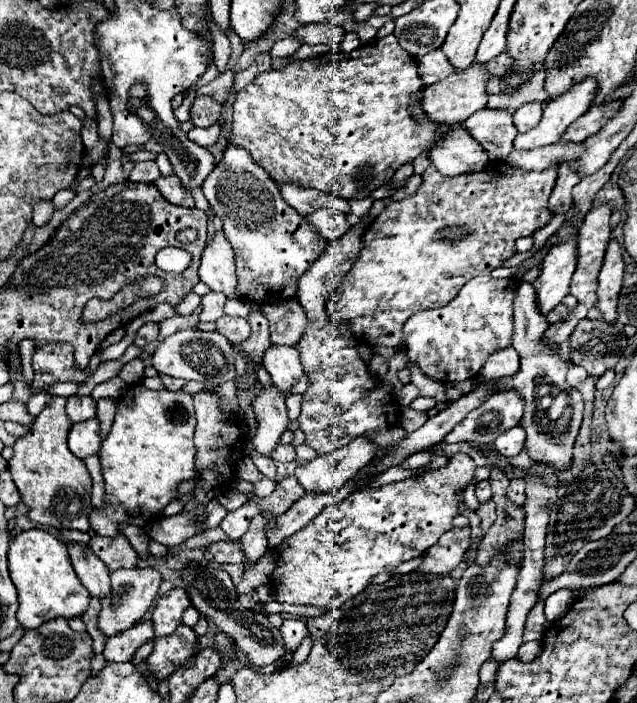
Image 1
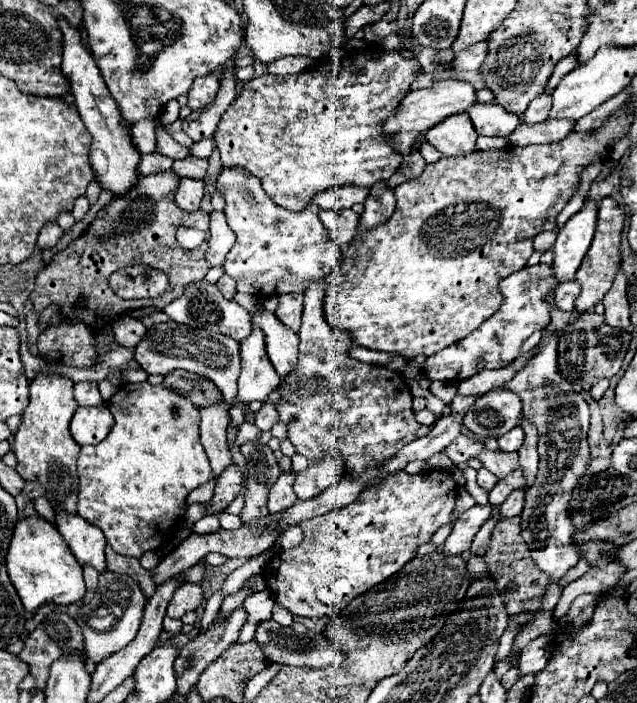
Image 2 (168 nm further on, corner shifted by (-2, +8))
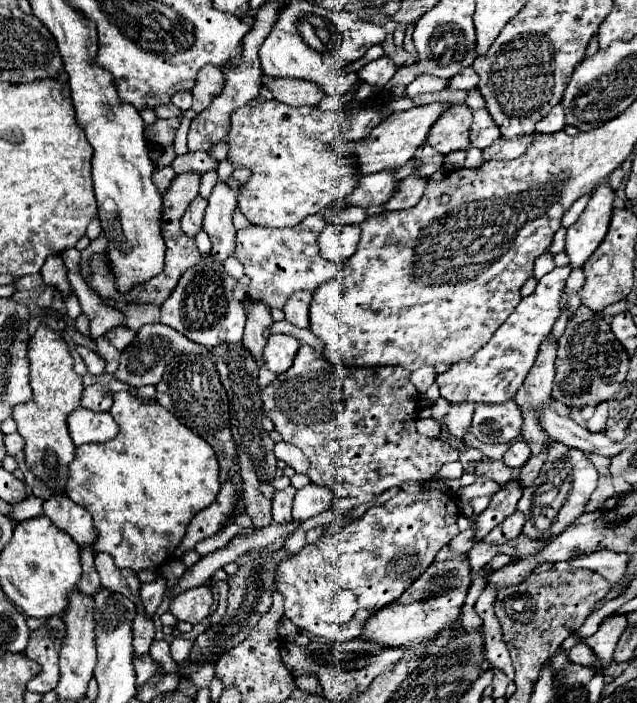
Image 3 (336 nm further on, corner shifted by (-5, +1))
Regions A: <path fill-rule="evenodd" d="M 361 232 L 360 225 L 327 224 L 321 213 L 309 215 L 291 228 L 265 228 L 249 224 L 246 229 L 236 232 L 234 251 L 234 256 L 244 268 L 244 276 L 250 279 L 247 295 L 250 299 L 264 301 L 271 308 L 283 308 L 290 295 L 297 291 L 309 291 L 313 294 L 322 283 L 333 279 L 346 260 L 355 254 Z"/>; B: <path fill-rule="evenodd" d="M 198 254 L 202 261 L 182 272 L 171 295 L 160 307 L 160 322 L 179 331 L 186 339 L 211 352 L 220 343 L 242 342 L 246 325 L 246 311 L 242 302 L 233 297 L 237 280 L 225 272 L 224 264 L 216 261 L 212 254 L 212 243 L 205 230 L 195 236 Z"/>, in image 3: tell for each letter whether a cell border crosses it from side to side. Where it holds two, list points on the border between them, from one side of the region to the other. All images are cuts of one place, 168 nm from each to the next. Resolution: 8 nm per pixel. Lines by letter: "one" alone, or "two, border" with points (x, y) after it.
A: two, border (328, 224), (316, 237), (317, 250), (323, 258), (340, 266)
B: one

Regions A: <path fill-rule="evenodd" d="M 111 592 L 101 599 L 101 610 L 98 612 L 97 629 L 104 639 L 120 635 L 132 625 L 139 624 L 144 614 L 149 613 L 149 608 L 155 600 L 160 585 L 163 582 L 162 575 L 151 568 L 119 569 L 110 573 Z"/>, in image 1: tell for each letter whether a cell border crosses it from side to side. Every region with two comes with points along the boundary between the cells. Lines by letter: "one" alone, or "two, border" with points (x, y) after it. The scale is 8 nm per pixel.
A: one

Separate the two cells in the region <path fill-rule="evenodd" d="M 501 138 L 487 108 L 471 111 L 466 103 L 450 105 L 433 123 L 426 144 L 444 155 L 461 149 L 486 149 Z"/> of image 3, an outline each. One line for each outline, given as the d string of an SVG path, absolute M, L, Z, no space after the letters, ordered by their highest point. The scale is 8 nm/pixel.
M466 103L450 105L433 123L426 144L444 155L461 149L470 149L472 111Z
M487 108L472 111L470 147L486 149L500 138L501 130L498 130L498 125L493 121L492 114L487 112Z

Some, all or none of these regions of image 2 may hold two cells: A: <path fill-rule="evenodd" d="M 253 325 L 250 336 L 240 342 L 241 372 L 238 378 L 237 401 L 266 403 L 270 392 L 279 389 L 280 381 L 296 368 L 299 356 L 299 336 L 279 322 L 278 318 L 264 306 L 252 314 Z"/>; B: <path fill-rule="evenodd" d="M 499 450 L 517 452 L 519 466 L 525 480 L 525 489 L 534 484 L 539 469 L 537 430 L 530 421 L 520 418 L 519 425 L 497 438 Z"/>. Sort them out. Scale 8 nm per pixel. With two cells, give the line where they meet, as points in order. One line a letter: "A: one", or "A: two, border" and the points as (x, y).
A: two, border (253, 327), (259, 327), (264, 334), (266, 355), (273, 369), (281, 378)
B: two, border (520, 425), (524, 438), (520, 447), (516, 450)

